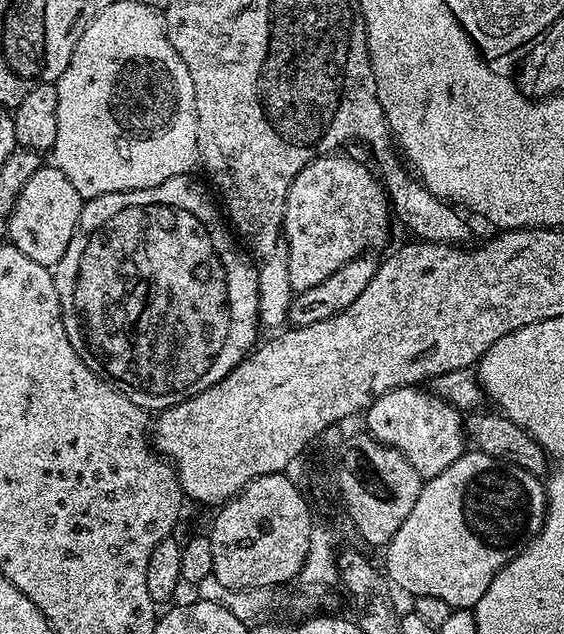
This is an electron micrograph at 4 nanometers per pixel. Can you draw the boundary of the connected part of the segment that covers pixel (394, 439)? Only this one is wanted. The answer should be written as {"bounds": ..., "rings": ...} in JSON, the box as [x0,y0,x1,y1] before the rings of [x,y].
{"bounds":[364,386,464,481],"rings":[[[422,386],[409,388],[393,388],[388,394],[376,398],[364,413],[366,419],[365,431],[394,448],[422,476],[423,481],[431,480],[440,470],[448,470],[456,458],[464,451],[464,416],[448,401],[441,400],[434,393]]]}

